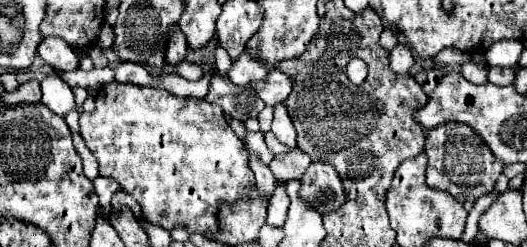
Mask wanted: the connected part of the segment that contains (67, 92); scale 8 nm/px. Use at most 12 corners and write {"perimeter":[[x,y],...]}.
{"perimeter":[[58,77],[42,79],[42,103],[58,115],[76,109],[72,89]]}

